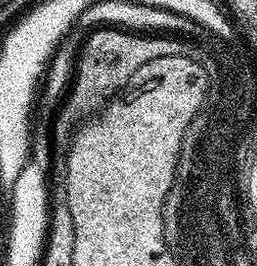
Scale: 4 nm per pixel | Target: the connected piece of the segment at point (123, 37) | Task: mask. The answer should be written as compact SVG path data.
M99 26L81 41L78 59L74 66L74 83L66 93L54 118L52 140L55 145L67 143L76 125L101 112L115 96L129 85L132 74L140 70L152 58L169 56L194 56L195 41L190 38L175 38L170 34L143 34L137 30Z

